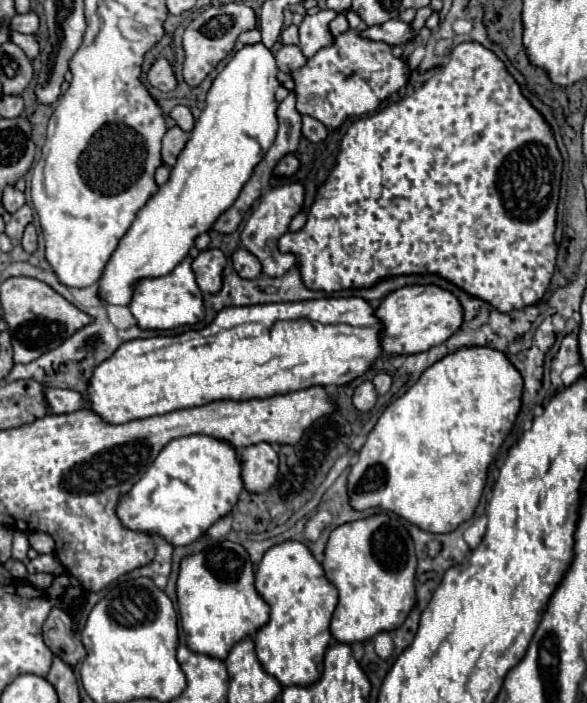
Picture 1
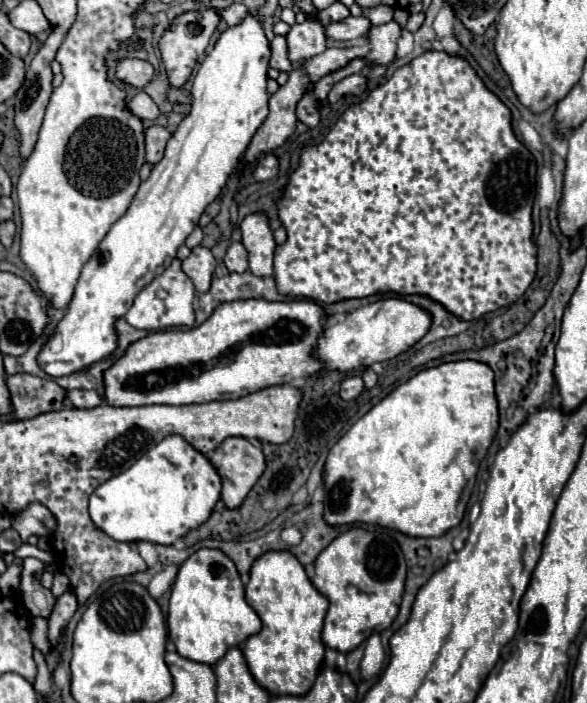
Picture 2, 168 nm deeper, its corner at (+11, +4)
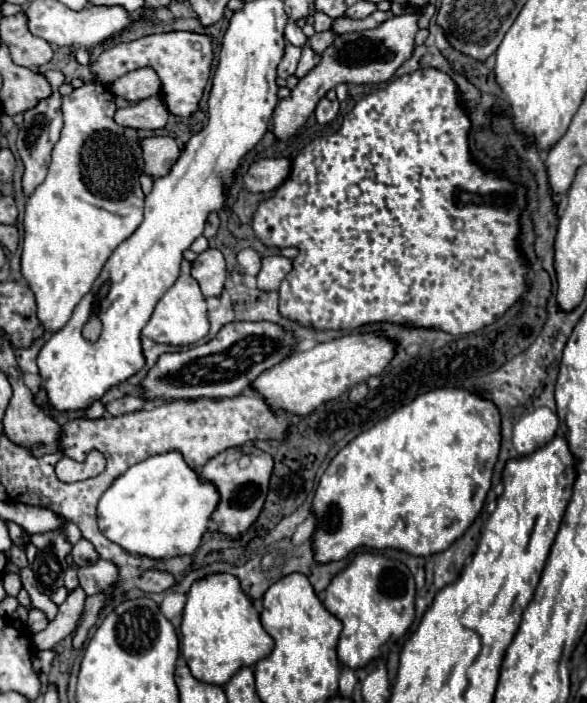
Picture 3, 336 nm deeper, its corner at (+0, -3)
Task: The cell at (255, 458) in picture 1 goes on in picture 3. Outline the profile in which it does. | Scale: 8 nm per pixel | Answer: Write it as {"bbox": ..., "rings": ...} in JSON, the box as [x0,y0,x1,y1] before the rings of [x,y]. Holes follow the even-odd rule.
{"bbox":[199,443,273,537],"rings":[[[251,443],[233,447],[233,449],[225,449],[201,467],[199,481],[213,483],[221,497],[211,515],[211,519],[217,523],[217,531],[235,537],[235,535],[245,533],[255,523],[255,519],[259,517],[259,513],[263,509],[265,497],[267,497],[271,471],[273,471],[271,455],[257,449]]]}

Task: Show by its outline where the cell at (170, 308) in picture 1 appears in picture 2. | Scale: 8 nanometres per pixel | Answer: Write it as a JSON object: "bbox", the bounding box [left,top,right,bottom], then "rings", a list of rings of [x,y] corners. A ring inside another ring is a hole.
{"bbox":[126,260,194,330],"rings":[[[172,260],[172,264],[160,274],[156,276],[146,288],[142,288],[130,310],[126,312],[126,322],[138,330],[164,330],[164,328],[172,328],[172,326],[192,326],[194,324],[194,286],[192,280],[182,272],[180,268],[180,260]]]}

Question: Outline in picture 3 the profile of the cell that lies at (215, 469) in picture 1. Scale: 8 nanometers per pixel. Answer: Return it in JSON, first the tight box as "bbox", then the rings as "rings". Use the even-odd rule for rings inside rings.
{"bbox":[97,451,219,559],"rings":[[[171,451],[139,461],[123,475],[119,475],[99,499],[97,521],[101,533],[109,541],[117,543],[123,551],[131,555],[145,555],[151,559],[171,559],[179,555],[191,555],[199,547],[215,503],[219,503],[219,493],[215,491],[215,487],[211,487],[211,483],[199,483],[197,473],[187,467],[187,463],[183,463],[183,457],[177,451]]]}

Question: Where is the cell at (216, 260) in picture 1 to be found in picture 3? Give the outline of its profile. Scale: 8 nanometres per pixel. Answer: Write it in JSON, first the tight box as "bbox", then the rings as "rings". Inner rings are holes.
{"bbox":[191,249,227,297],"rings":[[[207,249],[191,263],[191,275],[197,279],[205,297],[219,295],[227,279],[227,265],[219,249]]]}

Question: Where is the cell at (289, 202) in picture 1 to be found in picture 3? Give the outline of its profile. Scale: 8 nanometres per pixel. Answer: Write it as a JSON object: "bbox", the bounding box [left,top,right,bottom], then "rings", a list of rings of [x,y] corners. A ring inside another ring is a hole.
{"bbox":[257,257,291,291],"rings":[[[265,257],[261,271],[257,275],[257,289],[277,291],[283,277],[291,271],[291,259],[285,257]]]}

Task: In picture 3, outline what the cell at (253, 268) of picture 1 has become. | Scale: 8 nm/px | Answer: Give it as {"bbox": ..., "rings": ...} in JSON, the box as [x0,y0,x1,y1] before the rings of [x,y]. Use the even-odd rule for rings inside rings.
{"bbox":[237,249,261,275],"rings":[[[243,249],[237,253],[239,273],[243,275],[257,275],[261,267],[261,255],[255,249]]]}

